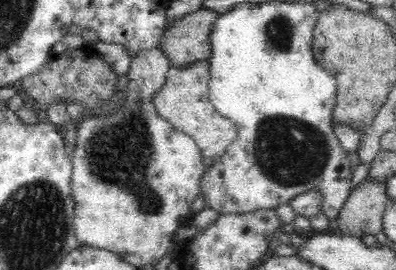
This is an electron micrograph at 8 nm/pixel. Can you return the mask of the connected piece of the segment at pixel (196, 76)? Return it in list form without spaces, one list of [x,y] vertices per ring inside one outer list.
[[[209,60],[195,61],[182,68],[171,66],[166,82],[153,99],[153,104],[159,116],[193,138],[203,157],[214,159],[224,156],[230,144],[236,140],[236,125],[216,112],[216,108],[210,103]]]

